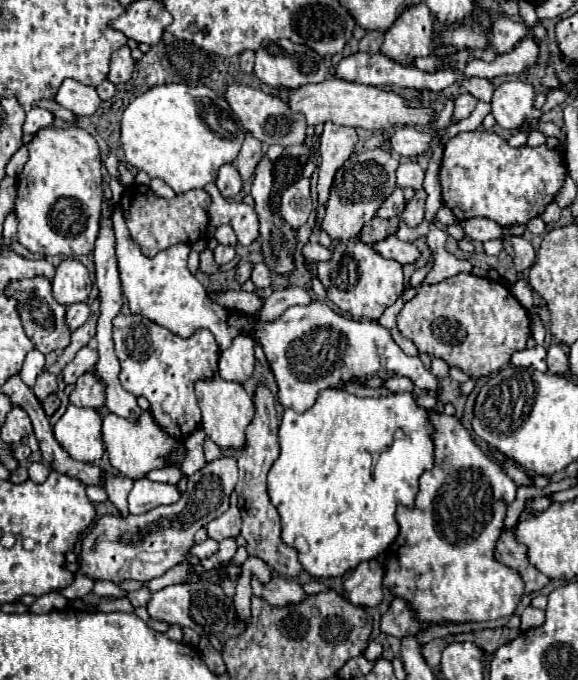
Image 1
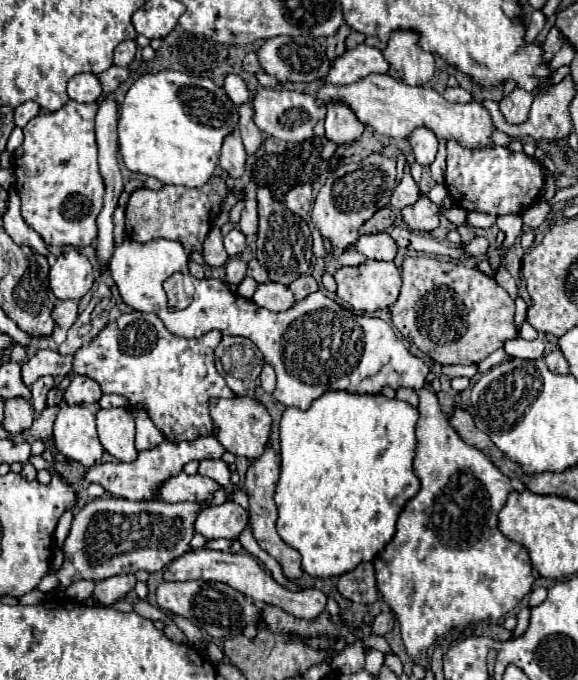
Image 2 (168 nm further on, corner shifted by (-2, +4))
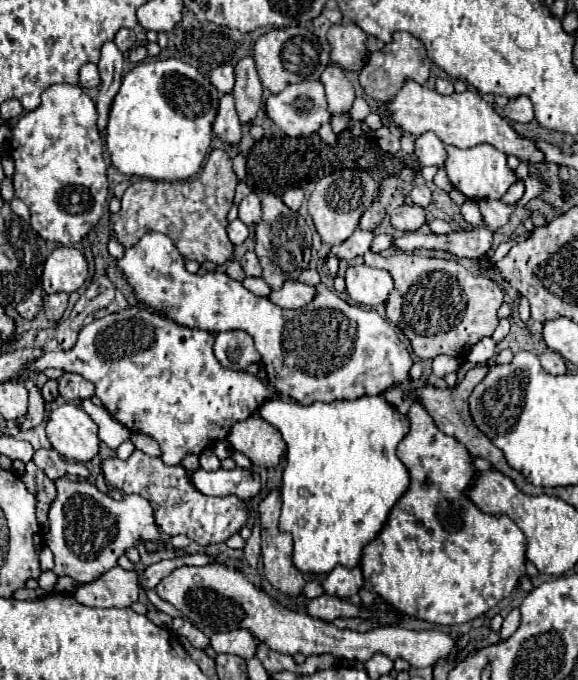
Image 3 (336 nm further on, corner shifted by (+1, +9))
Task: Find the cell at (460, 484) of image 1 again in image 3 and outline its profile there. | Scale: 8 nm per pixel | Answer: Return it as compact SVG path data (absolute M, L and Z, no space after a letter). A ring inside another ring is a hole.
M414 401L410 405L410 411L408 411L408 421L410 421L410 431L408 435L400 441L398 445L398 457L400 461L406 465L408 473L410 473L410 487L408 491L398 499L398 503L392 507L390 515L388 515L388 521L384 523L384 527L380 529L380 533L376 535L376 539L372 539L366 547L364 547L364 553L362 553L362 559L360 559L360 569L362 569L362 575L366 581L372 583L374 591L386 601L390 603L396 611L400 611L402 615L408 615L408 617L418 617L418 619L424 619L424 621L430 621L430 623L438 623L438 625L460 625L460 623L466 623L466 621L472 621L476 619L478 615L484 615L488 613L498 601L502 601L504 597L508 597L512 593L512 589L518 585L518 579L524 575L526 567L524 567L524 561L526 561L526 537L524 533L518 529L518 525L510 519L510 517L504 517L504 515L486 515L482 513L472 501L468 501L466 497L466 489L470 487L472 483L472 477L474 477L474 465L472 465L472 457L468 453L468 449L458 443L454 437L448 437L446 433L442 433L432 417L428 415L428 411L418 403Z

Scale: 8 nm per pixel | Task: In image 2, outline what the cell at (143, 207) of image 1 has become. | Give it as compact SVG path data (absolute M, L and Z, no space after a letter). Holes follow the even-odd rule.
M211 178L201 188L183 188L183 186L163 186L161 190L139 188L131 194L127 202L125 210L127 236L137 242L151 242L157 238L177 240L183 244L187 252L201 250L201 244L209 234L225 196L227 186L221 178Z

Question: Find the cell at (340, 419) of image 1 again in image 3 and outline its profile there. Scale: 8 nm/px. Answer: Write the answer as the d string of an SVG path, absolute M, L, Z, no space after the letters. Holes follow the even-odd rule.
M382 395L360 397L356 401L314 403L310 407L296 405L292 401L268 399L260 405L258 415L270 425L278 427L288 451L286 469L282 475L282 515L280 531L294 537L292 563L302 573L330 573L336 565L356 567L362 557L362 549L382 529L390 509L404 495L410 485L410 475L404 463L396 457L396 445L408 433L408 417L400 415ZM356 441L366 445L366 455L356 455Z

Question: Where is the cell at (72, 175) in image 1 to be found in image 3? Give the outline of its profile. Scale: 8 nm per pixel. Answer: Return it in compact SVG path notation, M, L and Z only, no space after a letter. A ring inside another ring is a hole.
M54 83L54 85L48 85L46 91L42 93L42 103L38 109L26 113L20 117L20 121L16 123L16 127L12 129L12 157L14 157L14 163L16 163L16 169L14 169L14 177L12 177L12 183L14 183L14 193L18 199L22 199L24 203L28 203L30 207L30 225L32 229L46 241L56 241L60 245L72 245L72 243L78 243L82 241L88 231L100 221L102 217L102 209L104 209L104 203L106 203L106 197L108 197L108 179L106 179L106 161L104 161L104 137L102 133L98 131L98 125L96 125L96 119L98 119L98 113L96 113L96 105L94 101L82 91L82 87L78 85L60 85L60 83Z

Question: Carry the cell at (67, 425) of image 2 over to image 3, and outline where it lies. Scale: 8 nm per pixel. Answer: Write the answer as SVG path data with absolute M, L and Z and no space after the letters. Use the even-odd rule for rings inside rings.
M78 405L56 407L48 417L46 435L66 461L88 463L98 455L98 427Z

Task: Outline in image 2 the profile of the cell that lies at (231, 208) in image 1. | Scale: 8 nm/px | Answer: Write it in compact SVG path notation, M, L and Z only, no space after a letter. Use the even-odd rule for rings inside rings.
M245 200L245 208L241 212L241 222L239 222L239 230L245 236L251 236L257 232L257 200Z

